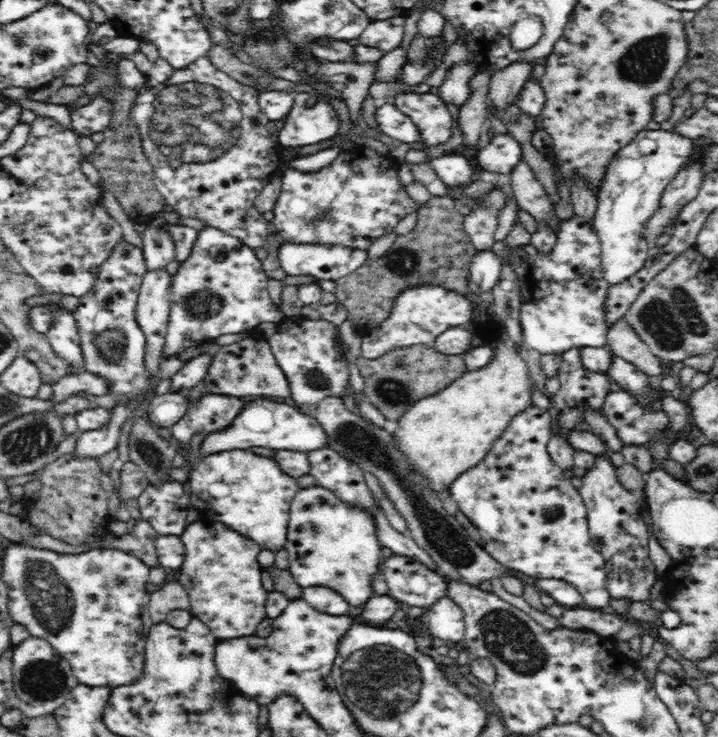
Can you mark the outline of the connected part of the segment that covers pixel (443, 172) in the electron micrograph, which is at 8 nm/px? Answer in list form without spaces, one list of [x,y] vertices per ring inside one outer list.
[[[449,152],[432,159],[429,163],[440,180],[448,187],[463,187],[476,180],[472,178],[474,176],[472,165],[463,155]]]

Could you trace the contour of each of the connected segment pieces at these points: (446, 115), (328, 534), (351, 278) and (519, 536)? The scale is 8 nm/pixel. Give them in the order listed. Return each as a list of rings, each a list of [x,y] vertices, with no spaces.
[[[396,94],[393,106],[412,119],[420,130],[425,146],[438,146],[448,142],[452,136],[452,116],[447,104],[434,94]]]
[[[320,485],[300,488],[290,505],[286,548],[289,557],[287,570],[302,588],[324,586],[340,593],[354,608],[364,608],[368,599],[374,596],[372,580],[378,577],[378,569],[383,561],[383,547],[377,537],[375,518],[366,508],[356,508],[346,504],[334,491]]]
[[[431,196],[430,200],[423,204],[418,210],[418,221],[416,226],[406,235],[397,235],[394,244],[388,248],[386,254],[377,259],[370,259],[358,270],[335,280],[337,302],[347,309],[347,319],[352,320],[360,328],[376,328],[386,320],[396,300],[396,296],[404,289],[412,288],[422,284],[442,285],[452,291],[461,290],[469,278],[469,264],[472,264],[476,250],[472,246],[468,232],[464,230],[464,215],[460,215],[454,207],[455,200],[450,197]]]
[[[532,405],[519,412],[505,431],[492,443],[486,456],[454,480],[449,493],[470,522],[480,531],[481,548],[506,569],[538,579],[564,580],[572,584],[583,596],[590,609],[609,609],[610,594],[607,590],[606,562],[592,545],[587,521],[587,508],[579,490],[564,477],[560,468],[547,451],[551,439],[553,410],[543,410]]]

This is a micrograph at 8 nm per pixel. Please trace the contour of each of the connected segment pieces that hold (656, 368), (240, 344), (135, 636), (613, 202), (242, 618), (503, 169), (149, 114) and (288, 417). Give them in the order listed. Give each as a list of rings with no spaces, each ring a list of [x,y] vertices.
[[[625,317],[616,320],[616,324],[612,324],[607,330],[607,346],[615,356],[619,356],[626,362],[632,363],[648,376],[658,376],[658,374],[662,374],[661,358],[651,353],[649,347],[634,332],[631,324],[625,321]]]
[[[248,335],[242,336],[235,344],[220,346],[212,357],[204,378],[207,392],[236,397],[254,395],[286,398],[289,396],[289,384],[271,352],[268,340],[254,340]]]
[[[13,543],[4,550],[2,581],[8,586],[8,611],[15,624],[26,627],[29,636],[47,640],[71,666],[78,683],[112,690],[134,684],[144,676],[145,644],[152,618],[146,585],[150,567],[119,549],[95,549],[81,554],[59,554],[34,546]]]
[[[644,130],[641,131],[625,148],[620,149],[610,160],[602,184],[598,188],[597,210],[592,224],[597,232],[601,242],[601,267],[603,277],[610,285],[623,283],[624,280],[634,276],[636,271],[644,266],[647,259],[648,249],[652,243],[641,236],[641,230],[647,223],[647,220],[654,216],[658,210],[660,198],[662,198],[665,186],[668,186],[680,168],[684,168],[690,162],[692,150],[695,148],[695,141],[681,136],[676,132],[664,130]]]
[[[201,516],[197,521],[186,525],[180,538],[185,546],[183,566],[176,576],[178,582],[187,591],[190,612],[208,626],[211,633],[219,640],[250,637],[255,634],[256,627],[267,618],[266,604],[269,592],[262,585],[264,569],[258,563],[261,546],[242,536],[224,523],[218,523],[211,517]]]
[[[506,133],[494,136],[486,148],[482,147],[478,150],[476,160],[484,171],[508,174],[516,164],[521,162],[520,158],[522,158],[520,144]]]
[[[207,56],[202,57],[199,60],[192,62],[186,69],[182,68],[182,70],[175,70],[174,74],[168,78],[166,85],[141,91],[132,106],[131,117],[135,126],[138,128],[143,146],[143,153],[148,159],[148,162],[153,166],[153,183],[156,184],[157,191],[160,192],[160,195],[164,196],[166,204],[172,206],[180,217],[198,218],[204,221],[207,226],[220,229],[230,236],[239,238],[244,244],[252,249],[264,248],[268,251],[270,246],[268,243],[269,216],[258,212],[258,208],[254,205],[254,201],[261,193],[260,191],[262,188],[270,182],[270,178],[284,162],[282,160],[279,143],[270,135],[270,132],[266,131],[266,125],[270,120],[260,109],[258,103],[260,92],[255,87],[248,88],[246,92],[242,92],[242,94],[246,94],[246,96],[242,96],[242,94],[238,92],[240,88],[244,88],[244,86],[240,86],[238,81],[230,79],[226,73],[216,69],[216,66],[210,63]]]
[[[255,399],[245,404],[228,428],[206,435],[200,446],[200,452],[205,457],[212,453],[232,449],[262,446],[262,448],[271,448],[273,451],[292,450],[306,453],[324,448],[326,444],[328,444],[328,435],[312,414],[302,413],[300,409],[286,403]]]

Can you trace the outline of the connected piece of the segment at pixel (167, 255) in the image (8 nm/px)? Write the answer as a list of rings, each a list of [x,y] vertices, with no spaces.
[[[148,226],[143,232],[143,250],[144,262],[147,270],[160,270],[174,260],[176,252],[174,241],[161,227]]]

